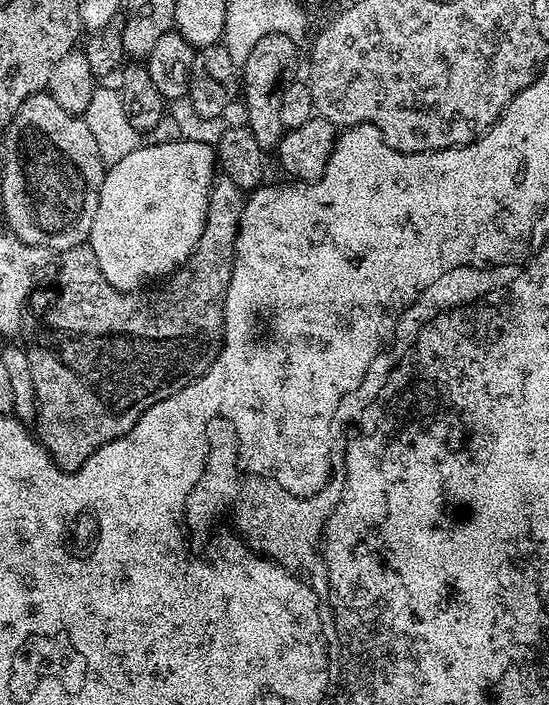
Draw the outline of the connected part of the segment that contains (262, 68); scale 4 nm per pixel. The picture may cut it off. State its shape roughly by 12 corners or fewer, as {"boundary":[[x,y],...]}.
{"boundary":[[266,35],[241,65],[246,126],[265,152],[286,131],[297,41]]}

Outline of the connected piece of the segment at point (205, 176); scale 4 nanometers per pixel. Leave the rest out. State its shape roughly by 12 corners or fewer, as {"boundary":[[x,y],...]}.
{"boundary":[[204,140],[105,171],[87,243],[106,282],[171,276],[202,238]]}

